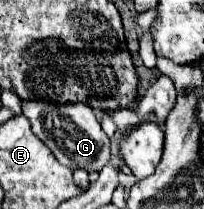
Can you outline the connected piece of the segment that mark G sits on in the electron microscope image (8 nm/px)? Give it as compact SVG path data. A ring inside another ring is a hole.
M23 101L23 115L31 121L33 133L53 151L61 165L69 169L85 169L87 173L99 171L111 157L109 151L109 137L103 133L101 125L95 119L95 111L85 105L69 105L57 107L55 103L37 103L37 101Z

